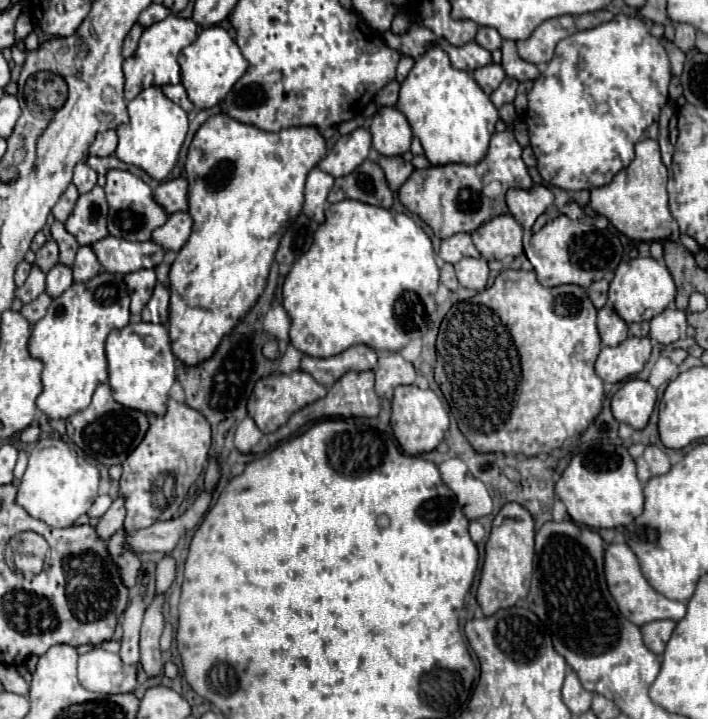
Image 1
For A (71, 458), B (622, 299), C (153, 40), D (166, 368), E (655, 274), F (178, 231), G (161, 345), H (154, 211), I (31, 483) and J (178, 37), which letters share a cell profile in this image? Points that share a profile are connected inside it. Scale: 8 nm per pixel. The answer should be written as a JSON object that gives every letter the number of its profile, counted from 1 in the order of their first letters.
{"A":1,"B":2,"C":3,"D":4,"E":2,"F":5,"G":4,"H":6,"I":1,"J":3}

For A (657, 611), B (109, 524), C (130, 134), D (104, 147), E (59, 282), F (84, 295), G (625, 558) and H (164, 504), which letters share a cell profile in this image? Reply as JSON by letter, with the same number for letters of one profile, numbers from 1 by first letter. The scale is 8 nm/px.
{"A":1,"B":2,"C":3,"D":4,"E":5,"F":6,"G":1,"H":7}

